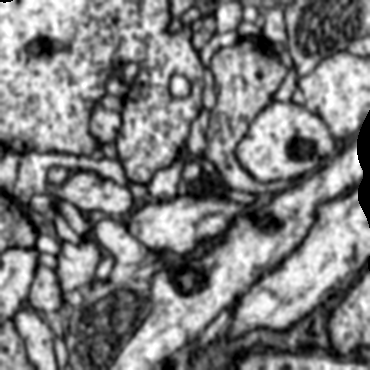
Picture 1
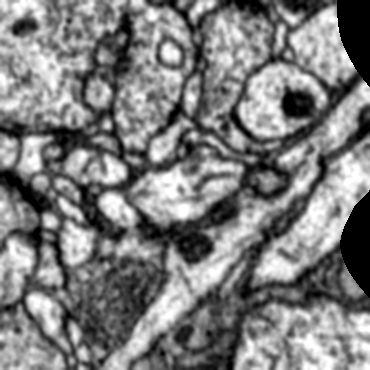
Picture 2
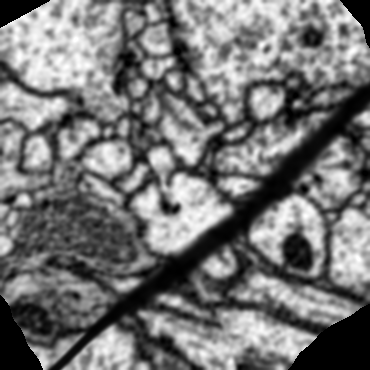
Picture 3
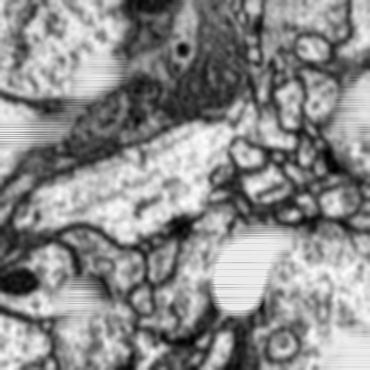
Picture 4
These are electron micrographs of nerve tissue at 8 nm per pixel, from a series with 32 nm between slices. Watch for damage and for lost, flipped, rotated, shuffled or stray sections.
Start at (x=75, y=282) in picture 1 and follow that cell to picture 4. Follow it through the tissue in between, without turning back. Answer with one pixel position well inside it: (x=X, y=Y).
(x=288, y=96)

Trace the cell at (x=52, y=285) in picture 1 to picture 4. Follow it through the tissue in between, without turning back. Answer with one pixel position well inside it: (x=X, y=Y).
(x=321, y=92)

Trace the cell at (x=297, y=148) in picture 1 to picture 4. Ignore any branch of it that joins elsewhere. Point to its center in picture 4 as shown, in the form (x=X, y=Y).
(x=38, y=286)

